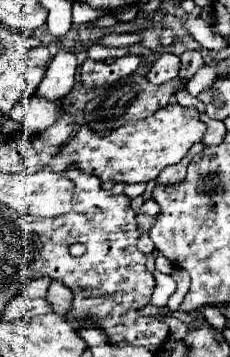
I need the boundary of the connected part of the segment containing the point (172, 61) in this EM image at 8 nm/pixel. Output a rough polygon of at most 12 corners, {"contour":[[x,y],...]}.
{"contour":[[160,54],[148,70],[152,84],[164,84],[176,78],[180,58]]}

